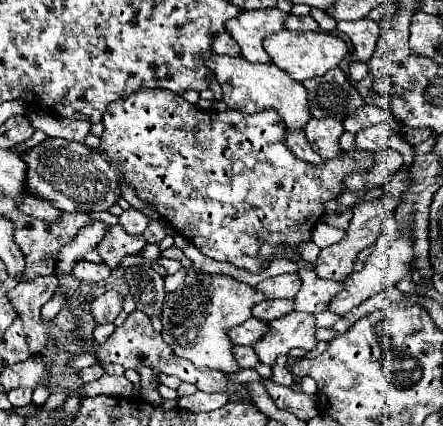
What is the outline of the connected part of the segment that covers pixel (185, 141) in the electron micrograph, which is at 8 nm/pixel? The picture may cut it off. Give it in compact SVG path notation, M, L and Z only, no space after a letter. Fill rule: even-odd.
M138 89L138 93L132 93L126 99L118 99L114 103L108 105L106 113L104 113L104 133L100 137L100 153L92 155L90 147L86 147L84 143L76 143L76 141L66 141L66 139L46 139L40 145L32 147L22 159L28 165L28 179L26 179L26 187L32 195L42 197L42 199L50 199L54 201L54 205L58 209L64 209L66 213L70 211L80 211L80 213L96 213L96 211L106 211L110 205L116 203L118 195L120 195L120 177L126 177L126 181L130 181L130 185L136 189L138 197L142 201L148 201L156 207L156 211L186 239L190 239L204 255L216 259L216 261L228 261L234 263L236 267L248 269L252 273L260 273L262 271L262 261L256 257L260 243L268 243L268 245L294 245L294 243L302 243L302 241L310 241L312 237L312 229L318 223L318 219L324 215L324 205L330 199L336 199L342 191L342 181L346 175L354 173L354 171L364 171L372 165L372 153L370 151L344 151L344 155L340 159L330 159L326 161L326 165L322 167L314 167L308 165L304 161L300 161L298 157L294 157L294 153L290 151L290 147L286 145L286 125L282 121L282 117L276 111L260 111L254 115L244 115L240 111L228 109L228 111L214 111L214 109L198 109L196 105L190 105L182 95L170 93L168 89Z

